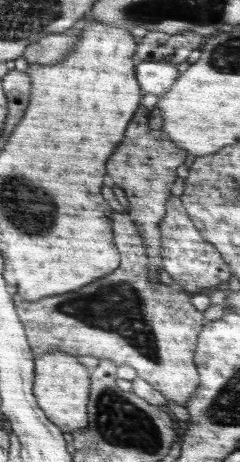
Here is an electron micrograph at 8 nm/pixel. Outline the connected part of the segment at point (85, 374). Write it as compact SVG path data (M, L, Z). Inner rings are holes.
M61 350L35 356L34 395L46 416L63 433L74 433L87 427L87 403L89 395L89 368L77 361L77 356Z

